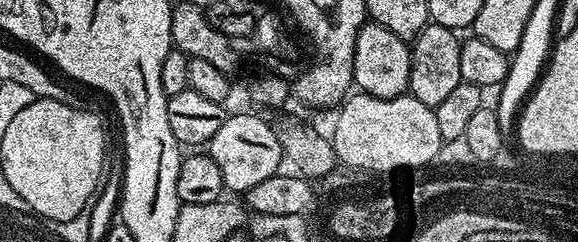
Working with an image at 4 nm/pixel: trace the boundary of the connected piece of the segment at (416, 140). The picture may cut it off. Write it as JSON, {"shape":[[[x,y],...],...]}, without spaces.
{"shape":[[[358,91],[347,96],[337,113],[332,140],[334,154],[343,166],[367,169],[364,170],[367,174],[379,175],[393,169],[418,169],[421,165],[436,162],[443,144],[440,126],[436,124],[433,108],[420,103],[420,99],[409,95],[376,99]]]}

